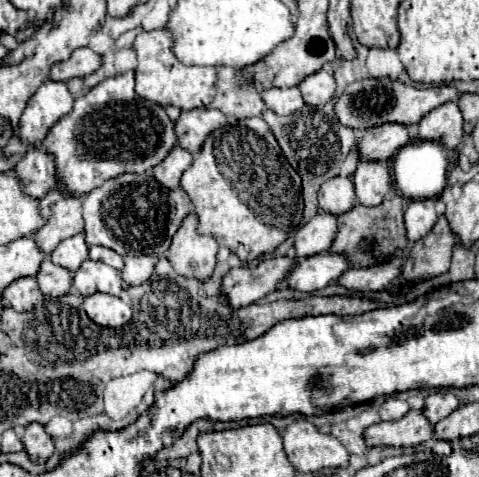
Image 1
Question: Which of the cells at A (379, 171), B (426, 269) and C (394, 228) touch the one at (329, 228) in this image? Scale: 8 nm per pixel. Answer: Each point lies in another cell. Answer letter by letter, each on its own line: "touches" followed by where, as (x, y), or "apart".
A: apart
B: apart
C: touches (335, 234)

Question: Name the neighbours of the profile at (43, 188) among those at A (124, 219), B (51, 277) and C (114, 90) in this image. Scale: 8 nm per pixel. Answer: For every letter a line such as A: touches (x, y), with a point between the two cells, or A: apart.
A: apart
B: apart
C: touches (55, 164)

